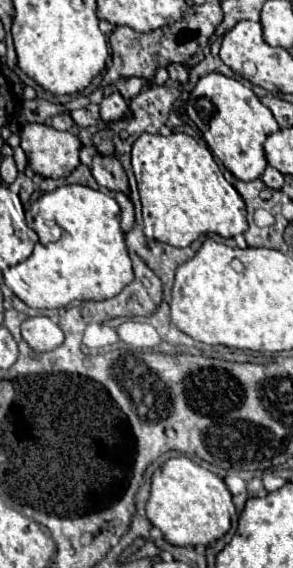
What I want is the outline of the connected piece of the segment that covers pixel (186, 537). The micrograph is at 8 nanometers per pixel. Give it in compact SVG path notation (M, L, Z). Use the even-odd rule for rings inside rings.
M173 457L153 473L151 495L145 511L153 527L157 527L163 537L177 547L199 543L209 545L221 539L230 530L231 521L239 517L223 479L193 463L189 457Z

